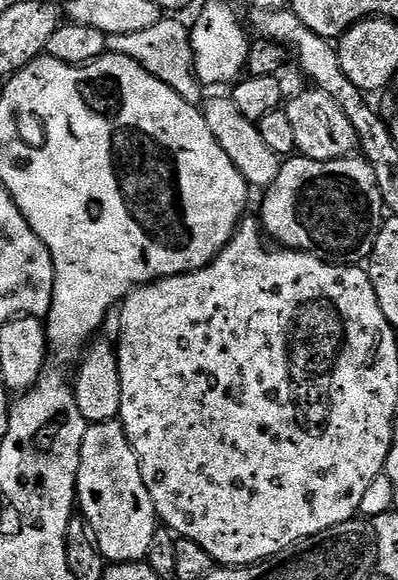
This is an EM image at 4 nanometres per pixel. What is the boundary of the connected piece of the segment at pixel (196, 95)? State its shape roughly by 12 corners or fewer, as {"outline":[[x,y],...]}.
{"outline":[[165,16],[110,54],[135,60],[183,100],[202,101],[188,25]]}

